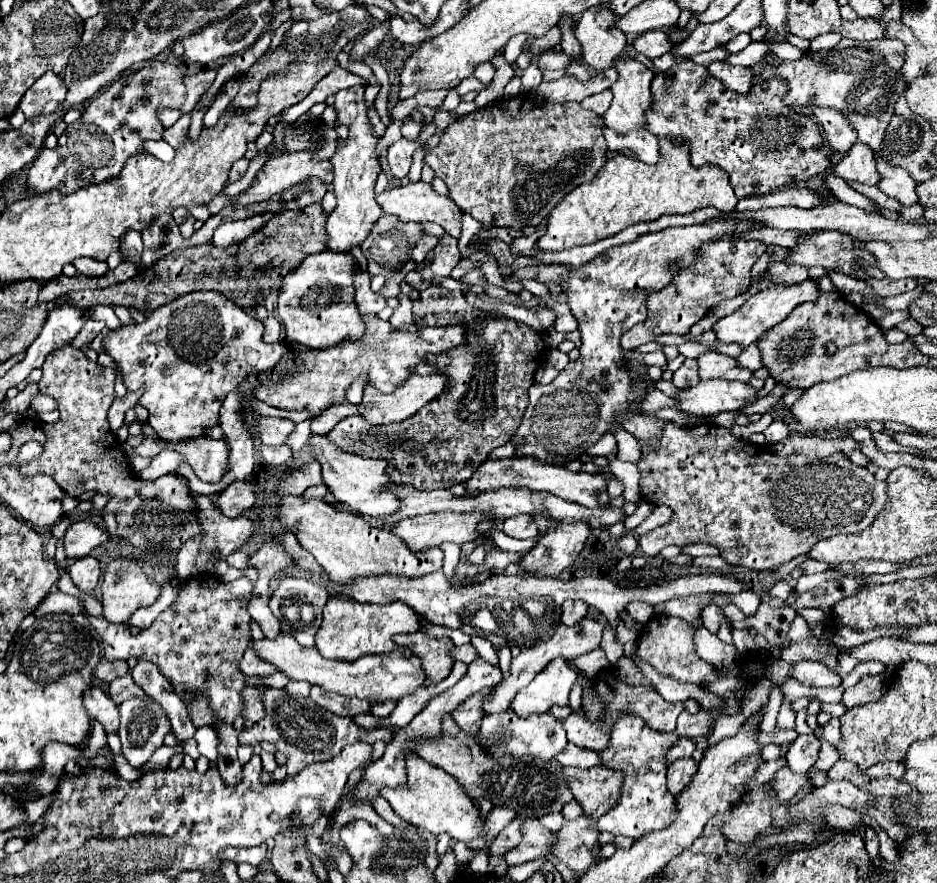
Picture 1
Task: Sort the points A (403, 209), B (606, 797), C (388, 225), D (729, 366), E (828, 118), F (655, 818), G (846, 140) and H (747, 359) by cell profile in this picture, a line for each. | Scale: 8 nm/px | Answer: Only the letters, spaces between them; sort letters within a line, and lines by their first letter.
A
B
C
D
E G
F
H

